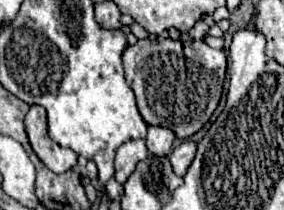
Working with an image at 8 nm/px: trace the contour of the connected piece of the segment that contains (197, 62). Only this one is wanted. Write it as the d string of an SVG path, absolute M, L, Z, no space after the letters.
M138 40L136 46L128 46L124 56L126 82L132 86L138 102L138 110L146 124L168 126L178 138L186 140L196 134L214 114L220 98L226 74L224 50L214 50L196 40Z

